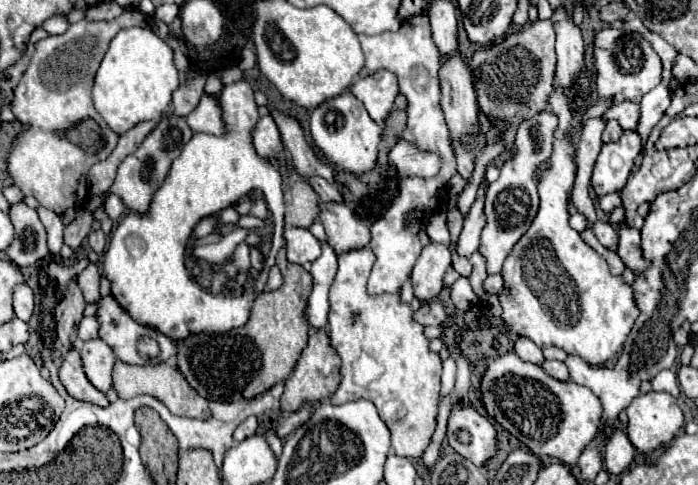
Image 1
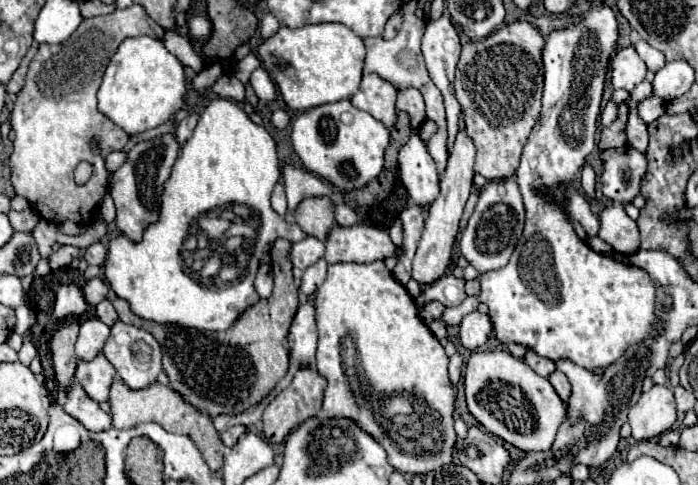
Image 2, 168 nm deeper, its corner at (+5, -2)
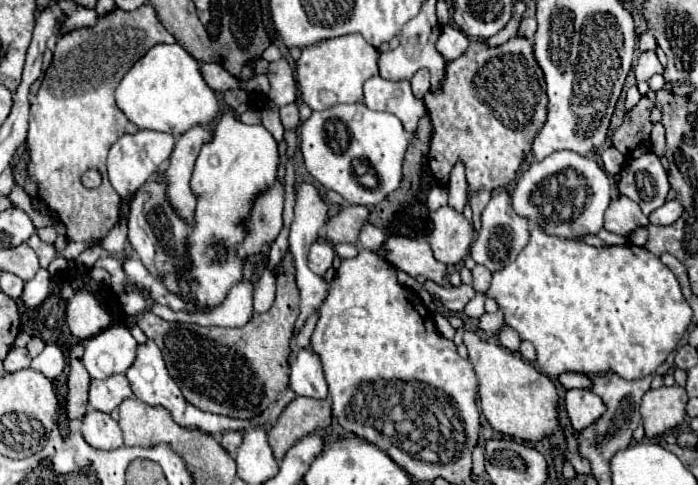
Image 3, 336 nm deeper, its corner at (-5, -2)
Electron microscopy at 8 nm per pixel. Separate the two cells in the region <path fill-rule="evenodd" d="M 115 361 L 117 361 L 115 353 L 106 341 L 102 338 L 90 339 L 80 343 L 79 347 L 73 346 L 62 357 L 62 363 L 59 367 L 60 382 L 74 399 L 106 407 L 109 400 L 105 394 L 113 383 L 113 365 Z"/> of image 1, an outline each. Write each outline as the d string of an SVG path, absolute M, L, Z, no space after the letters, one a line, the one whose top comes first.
M102 338L90 339L79 347L86 377L94 388L106 394L113 383L113 365L117 361L114 351Z
M73 346L62 357L62 363L59 367L60 382L66 388L67 393L74 399L106 407L109 400L105 393L94 388L94 385L86 377L79 350L80 347Z

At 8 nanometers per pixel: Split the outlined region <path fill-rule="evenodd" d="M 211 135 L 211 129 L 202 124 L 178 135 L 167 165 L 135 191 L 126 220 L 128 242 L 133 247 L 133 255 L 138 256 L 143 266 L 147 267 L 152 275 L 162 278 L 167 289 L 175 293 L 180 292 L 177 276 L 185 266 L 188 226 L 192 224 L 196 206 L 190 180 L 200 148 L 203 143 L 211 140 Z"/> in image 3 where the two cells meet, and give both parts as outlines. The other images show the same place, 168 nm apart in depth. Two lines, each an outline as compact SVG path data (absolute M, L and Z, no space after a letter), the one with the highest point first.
M195 125L178 135L173 152L162 171L167 181L167 194L179 217L185 224L192 224L196 206L195 195L190 189L195 160L203 143L211 140L211 129L205 125Z
M163 171L156 173L135 191L131 199L128 225L128 242L133 247L133 255L147 267L152 275L159 276L167 284L169 291L180 292L177 276L185 266L185 248L188 244L188 224L179 217L167 194L167 181Z

